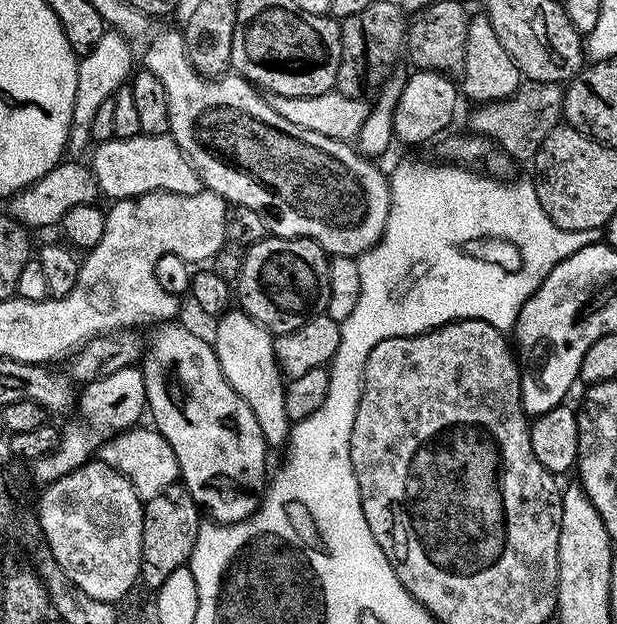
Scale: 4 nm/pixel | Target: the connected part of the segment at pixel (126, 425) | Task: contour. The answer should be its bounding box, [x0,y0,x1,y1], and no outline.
[58,365,147,457]

